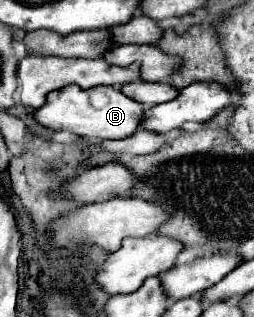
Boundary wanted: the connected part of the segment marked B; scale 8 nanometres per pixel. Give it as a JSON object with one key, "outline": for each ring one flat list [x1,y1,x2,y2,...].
{"outline":[[68,85,64,89,58,89,50,93,44,107,40,107,34,113,34,119,48,127,48,129,68,129,80,137,88,139,126,139,128,135,134,135,142,123,142,105,130,97,126,97,122,91,114,87,94,87,94,89,78,89,76,85]]}

